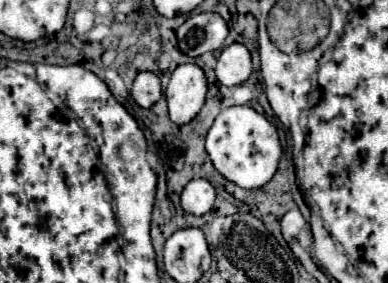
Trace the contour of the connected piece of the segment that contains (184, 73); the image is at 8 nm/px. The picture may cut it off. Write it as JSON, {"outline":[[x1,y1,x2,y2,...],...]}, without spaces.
{"outline":[[181,64,171,74,165,98,169,104,169,118,175,124,191,122,205,104,207,78,195,64]]}

